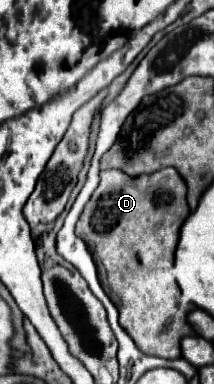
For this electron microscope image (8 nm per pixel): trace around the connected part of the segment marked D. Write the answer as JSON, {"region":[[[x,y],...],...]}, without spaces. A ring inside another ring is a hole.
{"region":[[[174,168],[138,178],[102,170],[100,184],[76,222],[76,234],[102,260],[110,290],[120,298],[120,326],[144,354],[178,358],[180,340],[196,334],[186,322],[192,306],[180,306],[180,288],[172,274],[180,226],[188,214],[186,184]]]}

